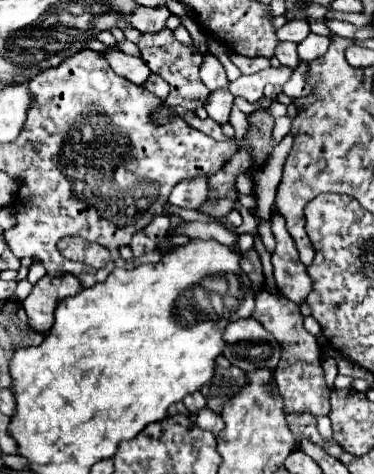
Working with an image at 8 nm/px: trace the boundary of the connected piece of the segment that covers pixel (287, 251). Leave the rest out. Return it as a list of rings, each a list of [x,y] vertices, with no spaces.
[[[274,211],[274,221],[270,221],[270,227],[276,237],[276,251],[272,253],[276,287],[286,299],[300,305],[312,291],[312,281],[306,273],[306,265],[300,263],[294,239],[286,231],[284,217],[280,213]]]

